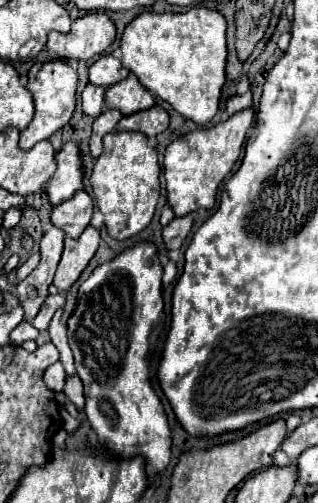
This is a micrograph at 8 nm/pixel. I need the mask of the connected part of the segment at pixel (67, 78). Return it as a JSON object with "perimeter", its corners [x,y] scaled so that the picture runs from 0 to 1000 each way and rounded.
{"perimeter":[[[198,117],[148,121],[148,125],[110,125],[91,141],[85,177],[97,181],[110,197],[110,229],[104,241],[66,260],[60,292],[91,300],[116,280],[154,276],[179,256],[204,252],[230,229],[236,217],[236,173],[242,173],[242,141]]]}

